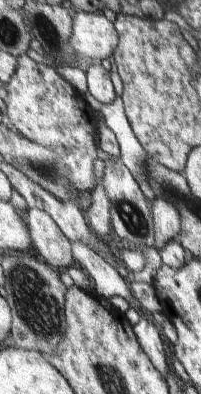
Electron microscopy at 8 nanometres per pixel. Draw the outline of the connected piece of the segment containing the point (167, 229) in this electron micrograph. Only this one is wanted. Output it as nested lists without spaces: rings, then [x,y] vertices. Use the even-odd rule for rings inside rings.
[[[156,197],[152,204],[152,212],[155,221],[155,231],[157,231],[157,239],[155,239],[155,247],[160,251],[165,247],[165,243],[173,241],[179,237],[181,231],[181,213],[177,211],[177,205],[169,203],[167,199]]]

